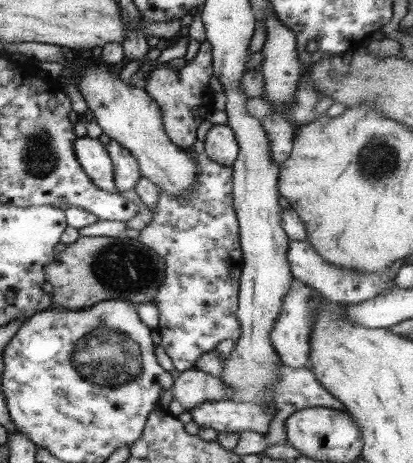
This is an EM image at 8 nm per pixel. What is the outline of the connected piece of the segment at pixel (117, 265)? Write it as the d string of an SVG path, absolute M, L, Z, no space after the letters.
M83 237L66 245L55 260L44 267L46 281L53 285L49 308L80 310L108 299L133 303L152 302L164 280L164 259L139 239L124 237Z

